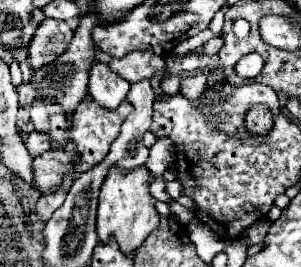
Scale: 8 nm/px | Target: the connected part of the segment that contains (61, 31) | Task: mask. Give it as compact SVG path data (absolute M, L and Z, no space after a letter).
M44 19L42 27L36 29L34 39L28 49L28 63L38 69L42 65L52 63L58 55L62 55L72 39L72 27L68 23L56 19Z

